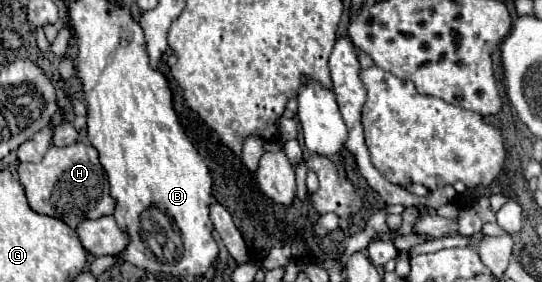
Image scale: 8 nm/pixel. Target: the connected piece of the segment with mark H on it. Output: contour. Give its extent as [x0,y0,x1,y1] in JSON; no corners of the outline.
[17,141,117,229]

